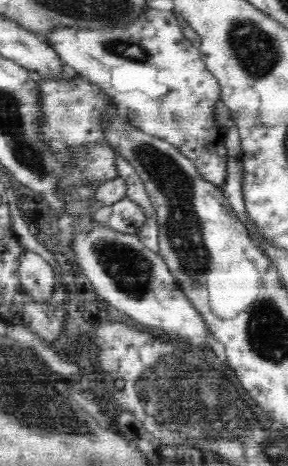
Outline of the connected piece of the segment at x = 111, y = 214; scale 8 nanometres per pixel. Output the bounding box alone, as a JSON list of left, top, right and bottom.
[92,195,147,235]

